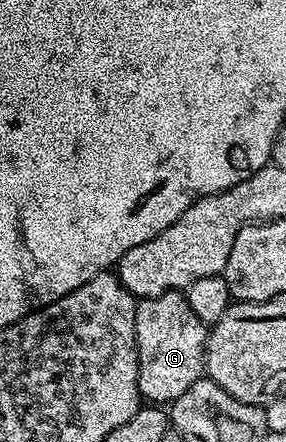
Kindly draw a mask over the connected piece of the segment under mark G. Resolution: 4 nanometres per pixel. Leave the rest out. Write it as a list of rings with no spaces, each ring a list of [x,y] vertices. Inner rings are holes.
[[[168,290],[162,296],[139,299],[136,304],[134,332],[138,348],[138,388],[145,403],[171,404],[204,374],[204,348],[208,345],[209,327],[198,320],[198,316],[194,316],[187,297],[181,291]]]

